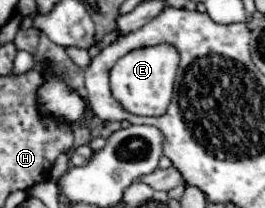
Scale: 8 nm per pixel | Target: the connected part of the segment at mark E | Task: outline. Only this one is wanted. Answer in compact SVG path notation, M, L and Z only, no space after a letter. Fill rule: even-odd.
M155 44L155 46L131 50L109 72L111 94L121 104L121 108L125 108L131 114L137 116L165 114L171 100L177 68L179 68L179 52L173 46Z

